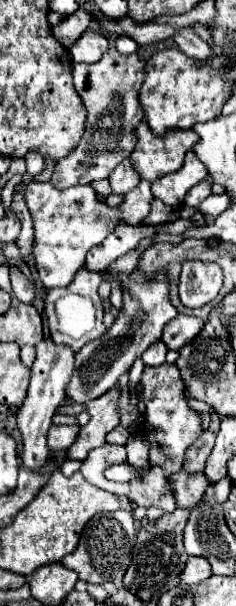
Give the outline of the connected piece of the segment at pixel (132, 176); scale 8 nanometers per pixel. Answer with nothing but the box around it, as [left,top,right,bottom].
[108,159,140,195]

